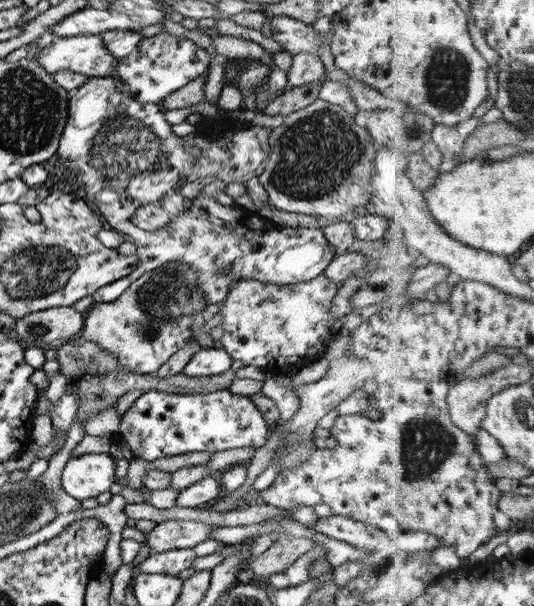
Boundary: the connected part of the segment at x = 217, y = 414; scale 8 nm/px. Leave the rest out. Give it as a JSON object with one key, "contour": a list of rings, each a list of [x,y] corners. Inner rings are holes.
{"contour":[[[224,389],[211,393],[167,394],[148,391],[141,394],[120,417],[119,430],[123,446],[135,457],[151,462],[185,452],[214,452],[235,448],[264,446],[272,426],[265,423],[249,397],[237,396]]]}

